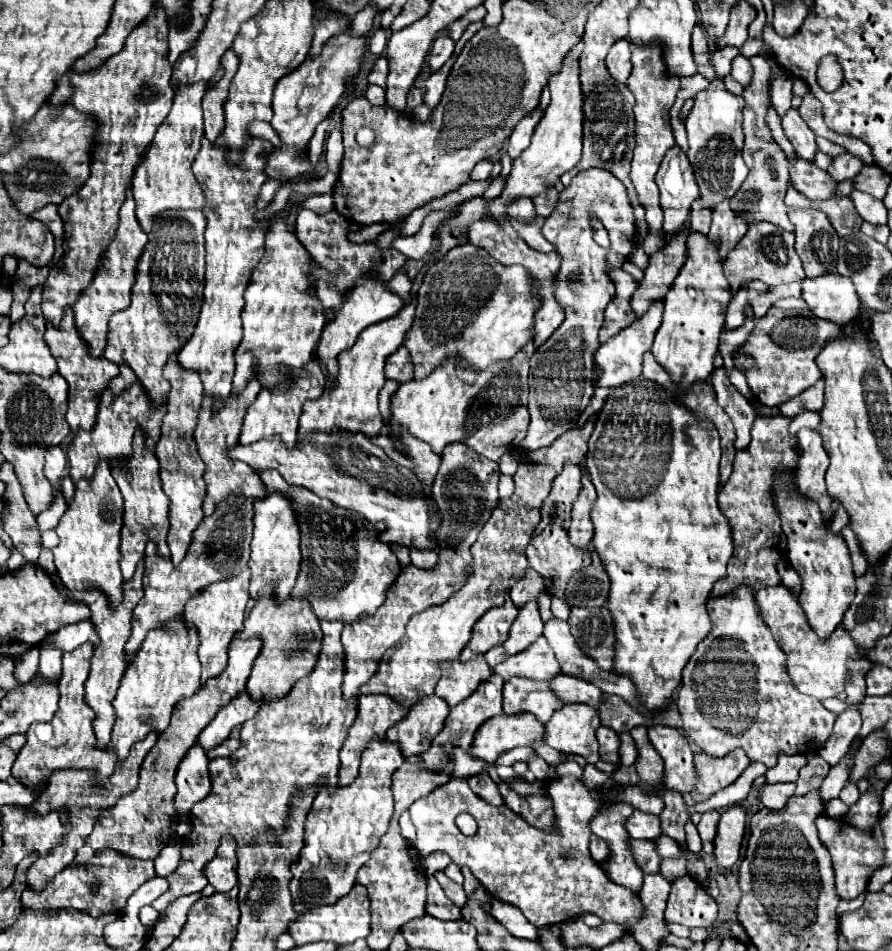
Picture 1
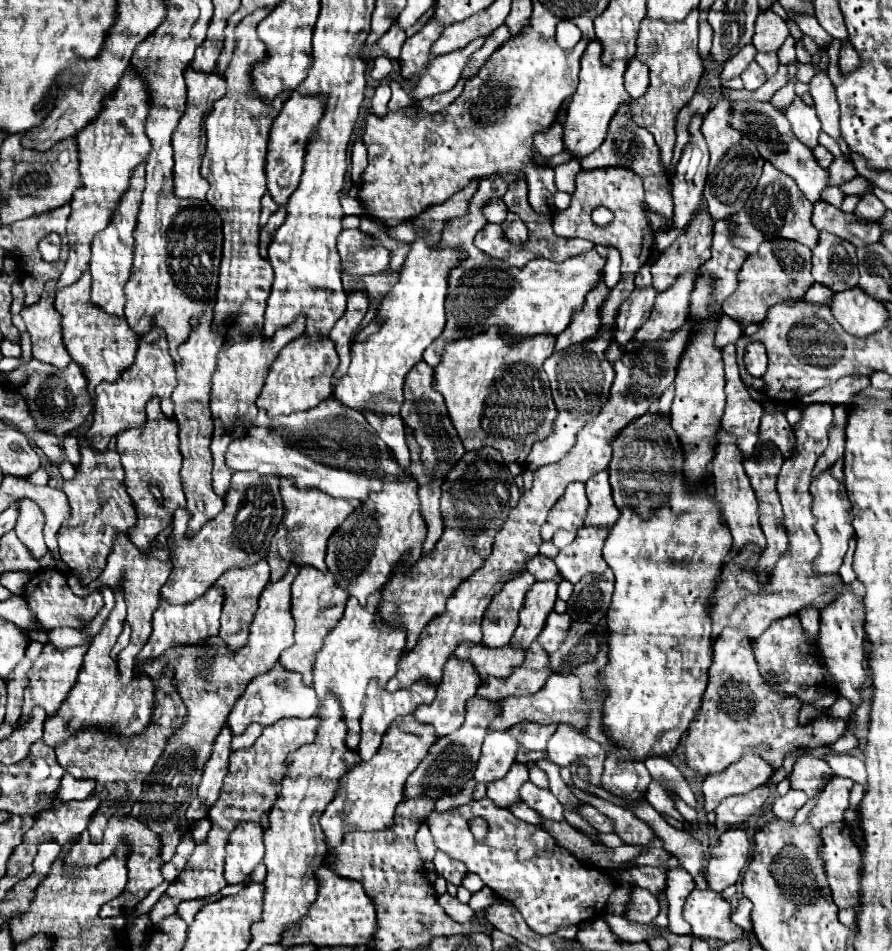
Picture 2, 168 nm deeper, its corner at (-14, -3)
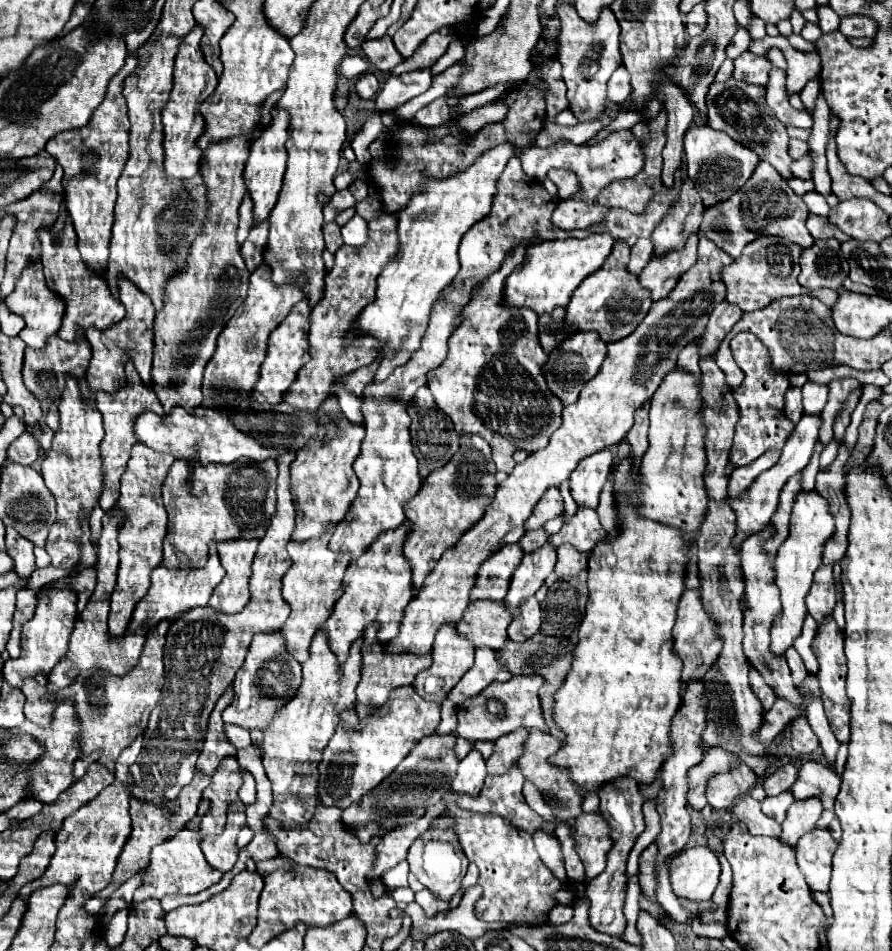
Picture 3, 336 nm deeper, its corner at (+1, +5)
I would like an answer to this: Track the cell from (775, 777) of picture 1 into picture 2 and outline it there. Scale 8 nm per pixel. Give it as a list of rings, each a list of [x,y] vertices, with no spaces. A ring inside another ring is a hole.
[[[804,752],[790,772],[788,780],[790,786],[796,790],[804,790],[808,796],[814,796],[814,792],[822,786],[822,776],[832,774],[830,766],[822,758],[814,758],[812,754]]]

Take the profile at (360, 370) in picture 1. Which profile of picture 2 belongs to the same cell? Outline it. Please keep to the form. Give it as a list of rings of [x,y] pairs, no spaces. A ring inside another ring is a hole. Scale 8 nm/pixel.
[[[478,180],[468,184],[464,190],[448,198],[444,204],[430,206],[424,210],[420,218],[414,218],[416,228],[426,228],[430,236],[416,238],[406,262],[400,272],[400,282],[384,296],[380,306],[380,316],[384,318],[382,328],[368,338],[366,342],[352,344],[352,362],[348,374],[340,378],[334,387],[334,396],[342,404],[358,411],[370,410],[380,416],[398,416],[402,408],[402,384],[408,370],[422,360],[422,352],[442,334],[446,318],[444,318],[444,298],[446,298],[446,276],[448,270],[458,266],[464,258],[464,252],[458,248],[434,250],[432,246],[438,242],[442,226],[446,220],[462,216],[468,208],[468,200],[478,188]]]

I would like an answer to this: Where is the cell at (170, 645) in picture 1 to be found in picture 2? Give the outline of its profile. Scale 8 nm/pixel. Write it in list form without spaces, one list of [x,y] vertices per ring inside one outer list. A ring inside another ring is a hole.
[[[210,588],[206,594],[202,594],[196,602],[188,606],[158,606],[154,612],[154,630],[138,654],[138,666],[160,658],[160,648],[176,648],[176,646],[198,646],[210,636],[218,636],[220,632],[220,610],[222,610],[222,590]]]

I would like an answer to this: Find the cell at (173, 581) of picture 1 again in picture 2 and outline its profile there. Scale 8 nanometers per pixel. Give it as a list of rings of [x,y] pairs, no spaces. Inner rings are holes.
[[[234,472],[224,502],[224,510],[212,518],[212,522],[206,522],[192,538],[186,536],[190,518],[188,510],[176,510],[174,528],[168,536],[172,572],[166,584],[160,588],[162,602],[174,606],[190,604],[200,598],[226,570],[248,568],[266,558],[270,538],[274,536],[274,530],[284,514],[284,504],[278,492],[278,478],[252,472]]]

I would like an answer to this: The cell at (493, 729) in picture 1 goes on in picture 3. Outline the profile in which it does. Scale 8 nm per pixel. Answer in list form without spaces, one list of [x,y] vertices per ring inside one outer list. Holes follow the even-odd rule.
[[[471,748],[471,752],[459,762],[457,776],[453,778],[449,790],[477,796],[481,792],[481,788],[483,788],[485,776],[487,776],[485,774],[485,760],[475,748]]]

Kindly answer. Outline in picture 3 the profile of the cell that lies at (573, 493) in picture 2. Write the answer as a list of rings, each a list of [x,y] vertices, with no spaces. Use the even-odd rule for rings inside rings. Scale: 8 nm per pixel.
[[[553,488],[545,492],[545,498],[541,498],[541,502],[537,502],[533,514],[525,522],[525,530],[535,530],[537,526],[543,526],[547,520],[559,516],[561,512],[563,512],[563,498],[559,490]]]

